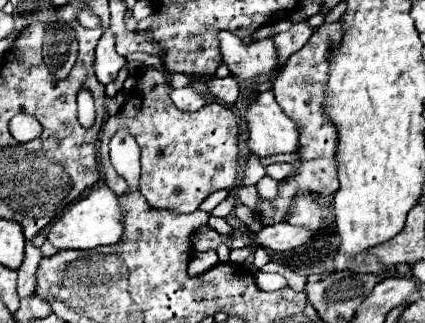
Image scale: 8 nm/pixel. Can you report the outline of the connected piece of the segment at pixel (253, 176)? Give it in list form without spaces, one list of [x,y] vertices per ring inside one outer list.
[[[251,155],[249,161],[247,161],[243,185],[257,185],[257,181],[259,181],[261,177],[265,177],[265,175],[267,175],[267,169],[265,169],[265,165],[261,163],[261,159],[255,157],[255,155]]]

